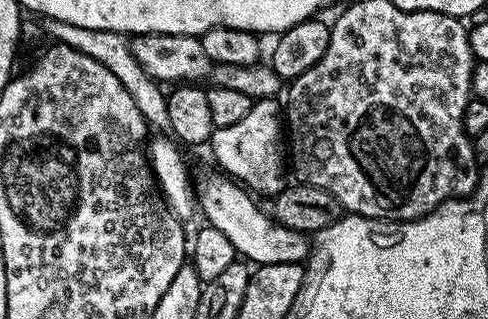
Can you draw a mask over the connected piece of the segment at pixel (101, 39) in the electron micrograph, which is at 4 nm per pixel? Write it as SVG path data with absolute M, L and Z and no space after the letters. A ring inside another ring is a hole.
M48 20L46 25L58 44L73 47L77 51L81 51L81 55L89 55L93 59L97 59L97 63L101 63L101 67L109 67L109 71L113 71L113 75L117 75L117 79L121 79L121 87L125 87L125 91L129 91L129 95L133 95L133 103L137 103L137 111L141 111L141 115L147 120L147 124L152 130L167 129L169 107L164 86L160 82L154 81L145 71L145 67L141 67L141 63L137 63L131 50L130 40L124 34L114 33L108 29L77 27L64 21Z

